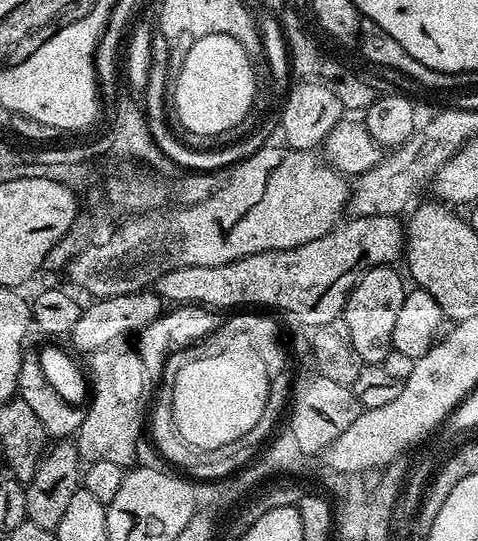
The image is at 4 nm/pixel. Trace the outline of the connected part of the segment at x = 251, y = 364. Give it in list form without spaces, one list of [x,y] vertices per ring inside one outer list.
[[[235,338],[223,344],[220,352],[212,356],[199,354],[195,361],[182,367],[176,374],[173,385],[173,418],[179,437],[189,446],[201,450],[217,450],[221,446],[235,444],[241,434],[249,434],[253,426],[267,412],[267,399],[270,396],[270,376],[265,370],[265,362],[261,362],[261,354],[257,354],[246,338]]]

